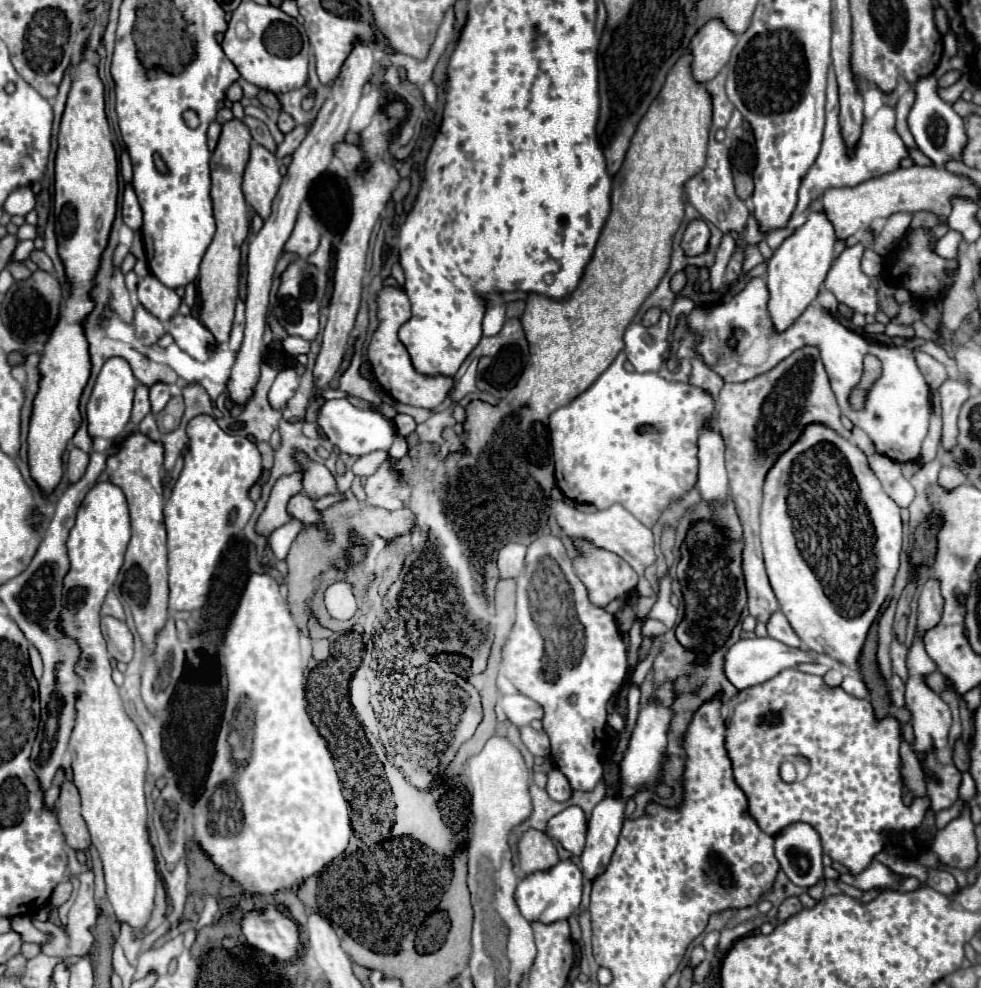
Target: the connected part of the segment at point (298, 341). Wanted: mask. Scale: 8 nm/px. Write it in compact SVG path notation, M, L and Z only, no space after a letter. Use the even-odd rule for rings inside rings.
M288 336L282 340L282 348L290 354L290 356L298 356L298 354L306 354L310 350L310 342L300 338L300 336Z

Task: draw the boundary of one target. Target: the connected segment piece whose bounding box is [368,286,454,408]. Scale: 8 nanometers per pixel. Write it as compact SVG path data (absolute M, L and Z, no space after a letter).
M384 286L378 292L378 328L372 334L370 346L368 346L368 360L372 364L374 376L378 384L400 404L410 404L418 408L436 408L442 404L450 392L452 378L428 378L414 370L408 350L398 340L398 328L410 318L410 300L406 292L400 286Z

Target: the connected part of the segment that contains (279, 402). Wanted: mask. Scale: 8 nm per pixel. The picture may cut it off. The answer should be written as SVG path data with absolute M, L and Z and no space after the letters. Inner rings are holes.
M292 366L284 368L276 376L276 380L274 380L272 388L270 388L270 394L268 394L270 404L274 408L282 410L286 406L286 402L292 398L292 394L296 392L296 388L298 388L298 374L296 374L296 370Z

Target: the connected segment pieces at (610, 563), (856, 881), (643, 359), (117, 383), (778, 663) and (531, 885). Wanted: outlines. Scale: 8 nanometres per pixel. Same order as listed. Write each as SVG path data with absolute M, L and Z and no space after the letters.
M574 540L574 544L582 552L582 556L574 560L576 574L588 586L596 606L608 606L612 598L636 588L638 574L622 558L608 554L606 550L596 550L580 540Z
M872 862L860 874L842 874L842 882L852 884L860 890L898 890L898 892L912 892L918 888L918 880L912 876L902 876L892 872L888 866L880 862Z
M662 312L658 324L646 328L642 324L630 324L624 332L624 354L636 368L636 372L658 372L662 366L662 354L668 348L668 312Z
M110 358L94 384L90 402L86 406L86 414L88 414L88 432L92 434L92 438L102 436L106 440L116 440L118 436L124 434L124 428L130 420L132 414L132 402L134 402L134 390L136 390L138 380L132 374L130 364L124 358Z
M752 638L752 640L740 640L738 644L734 644L728 654L726 654L726 676L730 678L730 682L738 688L744 690L748 686L766 682L768 678L774 678L778 672L788 670L788 668L796 668L802 662L816 662L808 650L800 650L800 648L790 648L782 642L776 642L772 638Z
M560 860L550 870L540 870L526 874L516 886L516 906L528 922L554 924L558 920L568 920L580 906L582 898L582 870L572 860Z

